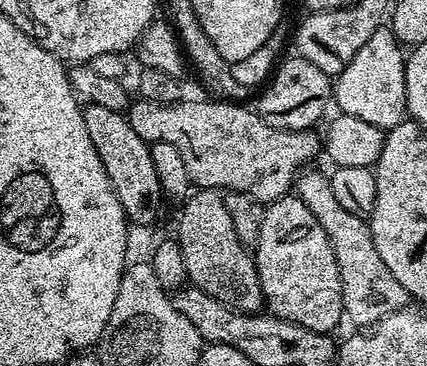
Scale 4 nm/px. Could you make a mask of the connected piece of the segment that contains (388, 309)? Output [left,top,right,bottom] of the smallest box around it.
[295,169,410,329]

